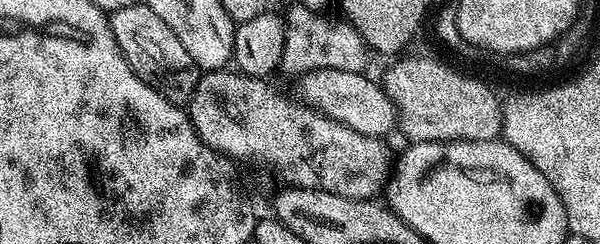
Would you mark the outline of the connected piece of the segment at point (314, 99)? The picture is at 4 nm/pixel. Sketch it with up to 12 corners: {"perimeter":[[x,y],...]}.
{"perimeter":[[355,70],[300,75],[304,105],[380,138],[396,111]]}

